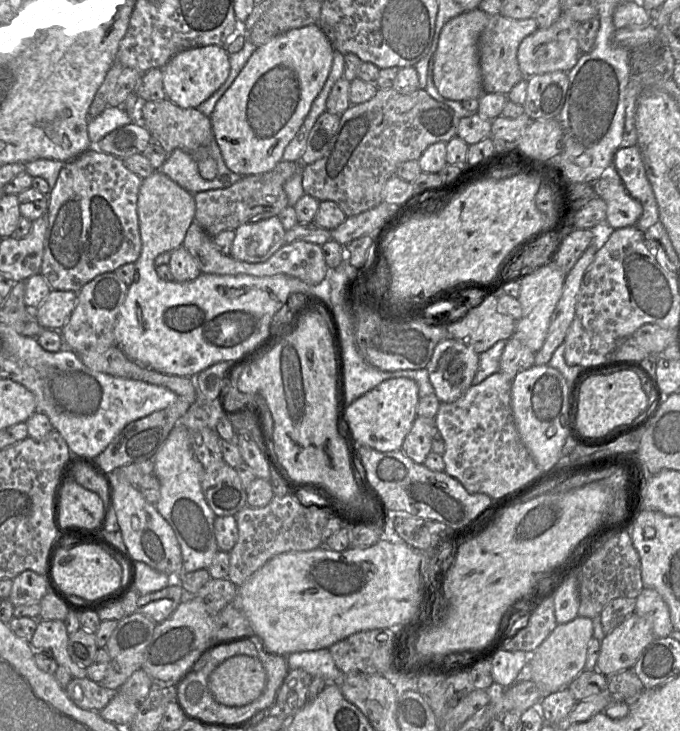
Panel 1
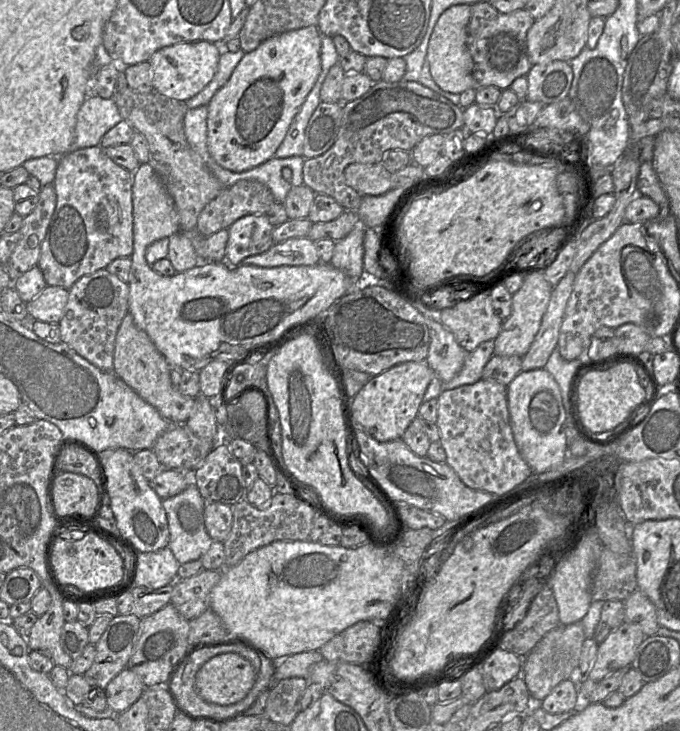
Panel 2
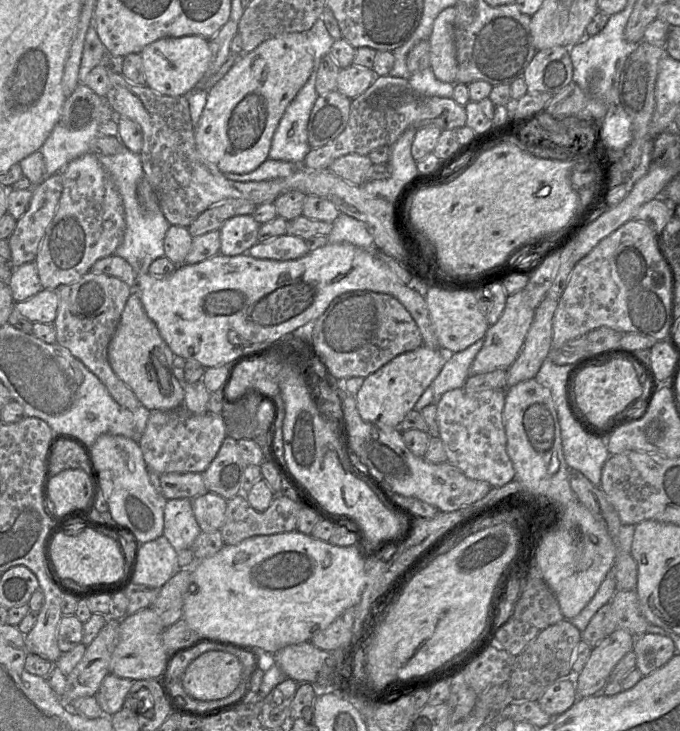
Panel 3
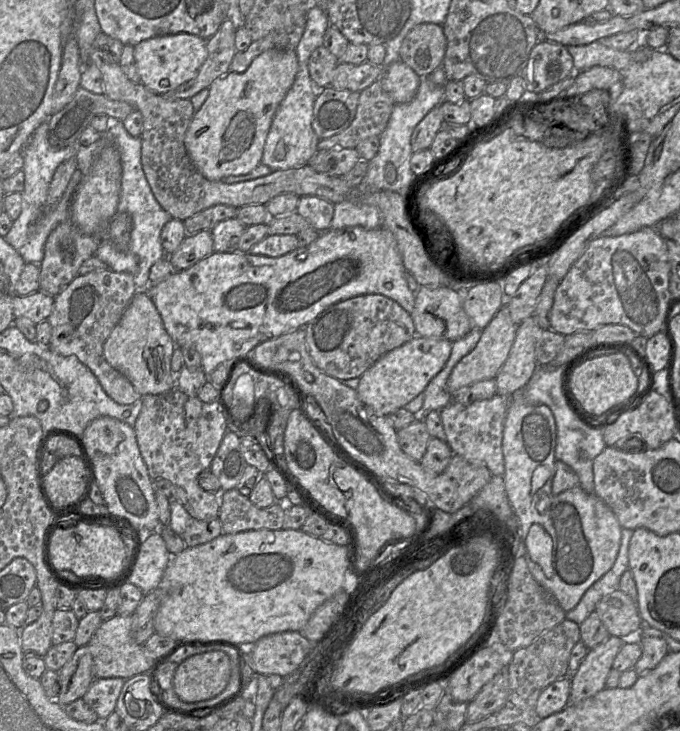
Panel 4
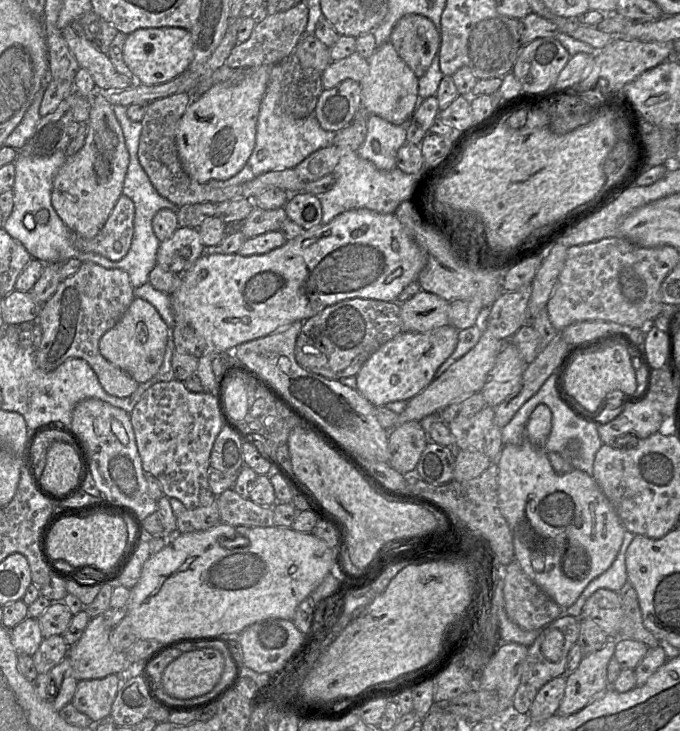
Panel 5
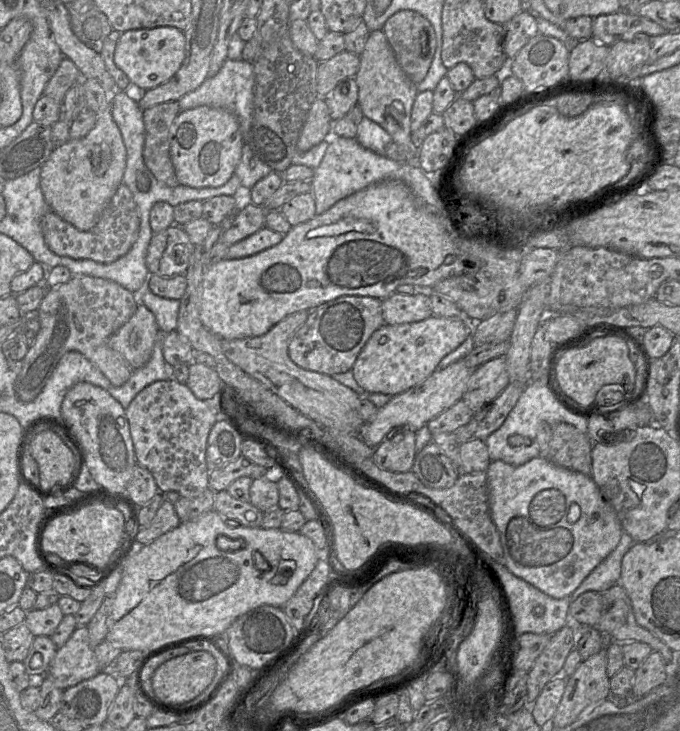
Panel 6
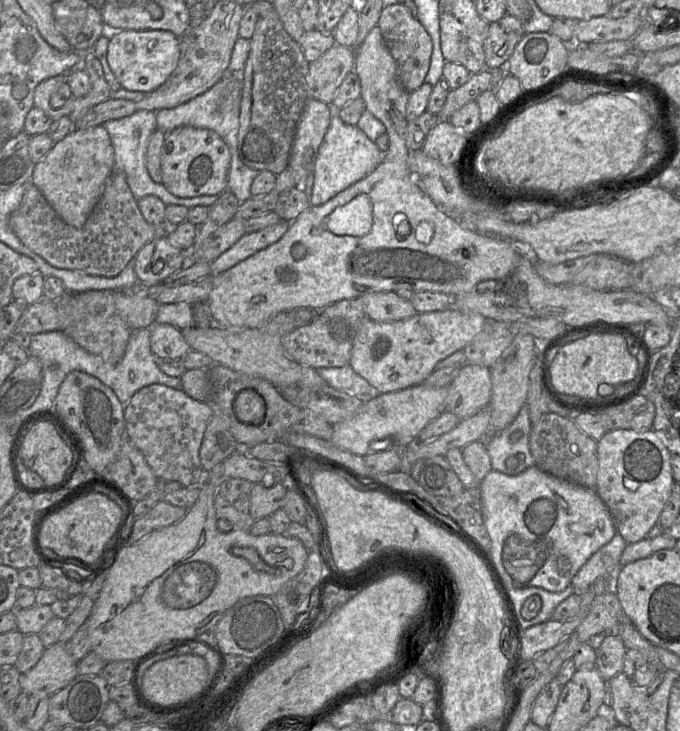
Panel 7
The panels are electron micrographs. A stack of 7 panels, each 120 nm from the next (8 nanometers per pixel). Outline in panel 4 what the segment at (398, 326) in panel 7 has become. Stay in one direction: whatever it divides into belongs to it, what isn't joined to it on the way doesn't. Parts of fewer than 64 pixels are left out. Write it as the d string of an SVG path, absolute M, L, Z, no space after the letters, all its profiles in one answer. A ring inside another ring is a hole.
M416 336L402 346L381 356L360 377L357 394L362 403L372 408L376 415L388 416L405 407L422 393L430 381L447 363L453 342Z

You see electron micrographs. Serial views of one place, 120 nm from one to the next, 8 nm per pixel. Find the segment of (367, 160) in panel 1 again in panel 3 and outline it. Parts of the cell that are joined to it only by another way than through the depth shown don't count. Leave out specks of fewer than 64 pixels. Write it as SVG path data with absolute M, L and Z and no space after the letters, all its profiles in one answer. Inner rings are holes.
M378 76L361 95L351 101L348 123L344 131L328 144L311 148L302 165L311 169L327 169L339 157L348 154L368 156L380 146L391 146L409 128L436 126L456 130L466 126L465 106L452 98L424 96L416 92L404 78Z

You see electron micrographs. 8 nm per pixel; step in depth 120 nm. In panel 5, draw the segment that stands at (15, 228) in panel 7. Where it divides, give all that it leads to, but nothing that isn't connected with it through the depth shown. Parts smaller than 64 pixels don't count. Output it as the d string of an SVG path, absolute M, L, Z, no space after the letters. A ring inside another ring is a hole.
M122 194L98 234L93 238L73 235L74 247L82 252L100 254L112 261L122 259L131 246L134 215L133 201Z

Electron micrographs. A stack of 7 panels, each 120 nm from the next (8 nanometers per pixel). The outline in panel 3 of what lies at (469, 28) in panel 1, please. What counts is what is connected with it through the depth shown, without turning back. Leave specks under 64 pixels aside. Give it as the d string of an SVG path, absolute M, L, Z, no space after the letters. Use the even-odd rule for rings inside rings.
M455 7L444 9L435 19L429 37L430 68L439 81L450 84L455 84L457 74L454 44L455 17Z

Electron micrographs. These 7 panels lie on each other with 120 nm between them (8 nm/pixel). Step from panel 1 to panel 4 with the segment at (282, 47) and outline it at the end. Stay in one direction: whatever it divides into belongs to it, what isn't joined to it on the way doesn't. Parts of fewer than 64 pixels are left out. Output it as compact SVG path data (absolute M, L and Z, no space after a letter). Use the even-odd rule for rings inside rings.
M270 49L255 57L243 72L229 70L209 86L209 95L201 108L195 111L185 134L184 144L196 169L208 180L221 180L230 175L251 172L259 163L273 117L285 95L293 85L298 72L295 50Z

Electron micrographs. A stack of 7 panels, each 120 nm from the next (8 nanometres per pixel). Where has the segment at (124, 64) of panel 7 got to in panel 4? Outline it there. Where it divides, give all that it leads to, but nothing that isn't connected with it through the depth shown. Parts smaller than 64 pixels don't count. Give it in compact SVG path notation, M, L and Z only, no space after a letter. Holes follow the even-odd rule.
M186 32L155 36L139 42L133 48L140 82L159 95L191 80L207 57L206 40Z

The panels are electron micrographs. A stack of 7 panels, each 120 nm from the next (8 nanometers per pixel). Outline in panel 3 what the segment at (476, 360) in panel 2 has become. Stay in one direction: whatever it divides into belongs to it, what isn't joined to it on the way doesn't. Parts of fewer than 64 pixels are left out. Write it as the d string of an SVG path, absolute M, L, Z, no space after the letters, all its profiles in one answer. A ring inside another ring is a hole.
M481 338L463 351L447 353L445 365L432 382L433 404L437 405L447 391L464 387L469 368L483 345L484 338Z

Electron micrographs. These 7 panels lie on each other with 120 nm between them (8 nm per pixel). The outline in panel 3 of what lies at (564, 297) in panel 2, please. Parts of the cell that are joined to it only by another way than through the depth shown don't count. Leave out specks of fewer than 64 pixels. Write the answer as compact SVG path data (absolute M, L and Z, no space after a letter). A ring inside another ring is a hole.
M545 296L536 307L524 344L514 363L507 369L507 388L519 382L535 378L540 370L541 365L552 349L552 320L558 305L558 300L550 296Z

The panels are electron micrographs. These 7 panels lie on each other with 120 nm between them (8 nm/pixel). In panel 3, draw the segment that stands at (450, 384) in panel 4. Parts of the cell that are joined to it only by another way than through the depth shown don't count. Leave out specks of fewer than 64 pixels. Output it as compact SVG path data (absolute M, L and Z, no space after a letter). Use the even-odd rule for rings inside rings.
M524 290L508 295L501 317L486 331L484 345L469 368L469 376L488 373L497 369L507 370L516 360L524 344L534 311L535 309L529 305L529 298Z

